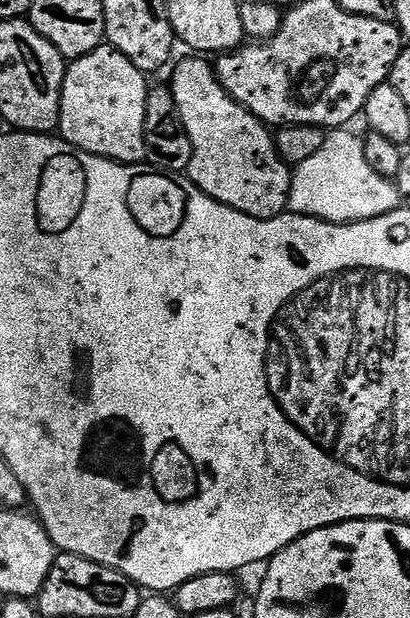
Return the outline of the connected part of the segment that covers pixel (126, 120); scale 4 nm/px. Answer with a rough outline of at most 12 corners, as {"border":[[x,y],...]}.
{"border":[[103,45],[67,66],[61,138],[142,163],[147,76]]}

